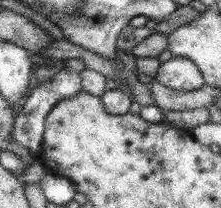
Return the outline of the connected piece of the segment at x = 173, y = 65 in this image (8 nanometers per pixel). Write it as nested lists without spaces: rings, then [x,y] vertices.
[[[173,56],[159,64],[154,80],[159,85],[177,91],[196,90],[205,83],[194,62]]]

